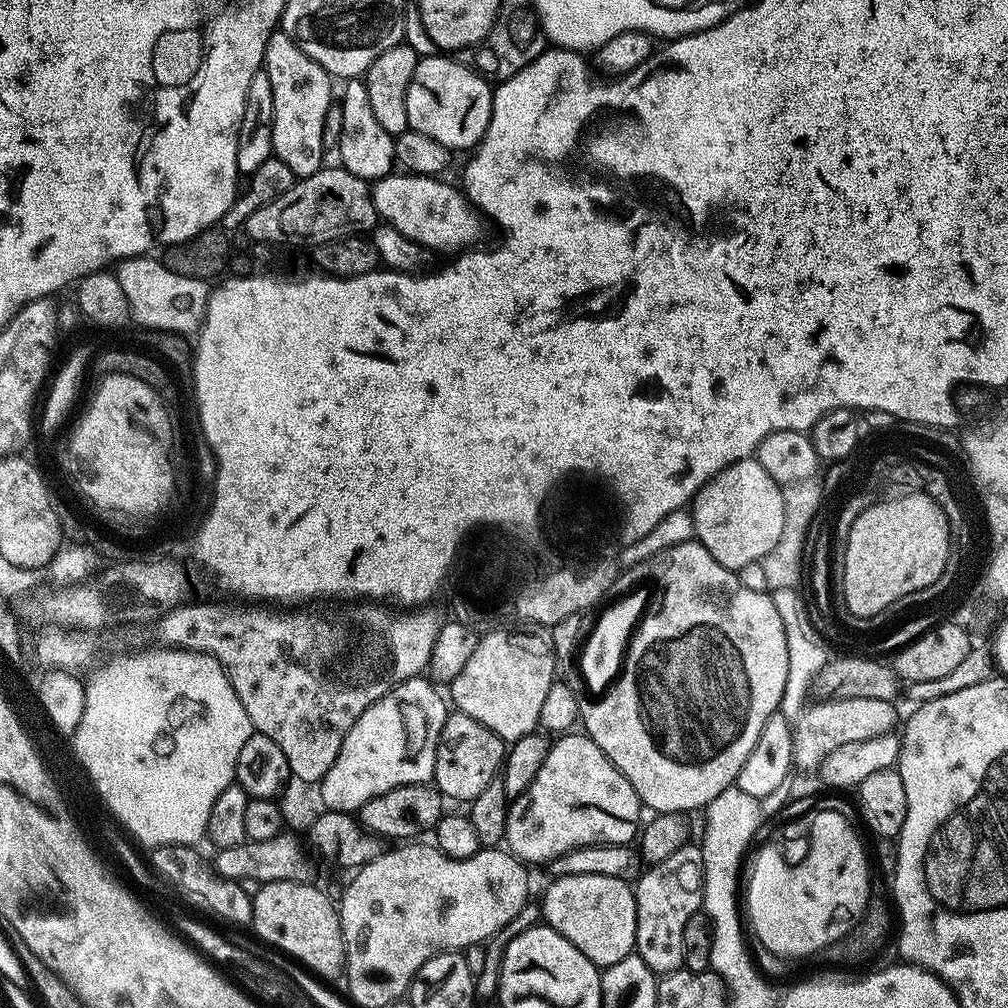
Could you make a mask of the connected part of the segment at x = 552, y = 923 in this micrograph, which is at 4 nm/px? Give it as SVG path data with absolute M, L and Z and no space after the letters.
M606 874L557 876L542 899L542 916L547 927L566 938L590 962L603 970L633 955L636 946L636 893L628 880Z

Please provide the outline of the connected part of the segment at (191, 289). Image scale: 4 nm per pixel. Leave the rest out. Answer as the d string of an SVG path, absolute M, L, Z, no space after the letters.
M148 254L131 256L129 260L119 261L115 265L118 286L122 286L126 294L131 319L137 320L144 330L195 333L204 322L209 285L202 280L182 278L182 274L174 274L159 259L152 258Z

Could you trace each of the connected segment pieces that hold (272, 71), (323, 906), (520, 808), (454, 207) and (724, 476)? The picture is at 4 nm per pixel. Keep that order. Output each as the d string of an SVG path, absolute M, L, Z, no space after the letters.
M282 30L272 32L266 42L262 71L270 78L270 90L274 90L272 154L286 162L297 178L312 176L326 164L322 126L326 126L326 114L334 102L334 77Z
M275 880L262 884L257 897L252 898L251 931L265 945L287 954L321 981L332 982L345 975L344 935L340 913L331 900L312 882Z
M587 734L576 735L561 735L549 747L542 770L526 793L528 805L516 802L509 807L504 835L512 855L521 862L545 865L569 849L601 842L629 845L637 839L642 805L634 786Z
M389 174L371 185L370 193L377 217L383 223L394 226L406 238L418 242L426 250L432 248L456 248L464 244L476 232L476 216L469 199L459 187L443 184L434 176Z
M755 458L739 460L729 468L723 468L716 477L704 485L696 494L696 499L690 505L692 521L696 527L694 536L718 563L733 570L739 570L747 564L760 562L770 550L773 550L782 536L783 523L786 522L786 510L783 504L783 490L779 482L770 478L766 470Z

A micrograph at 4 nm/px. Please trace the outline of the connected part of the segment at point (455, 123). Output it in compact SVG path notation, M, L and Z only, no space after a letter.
M448 54L421 56L417 59L414 78L406 90L406 118L409 129L427 134L450 150L475 149L484 137L492 117L493 85L479 72L459 64Z

